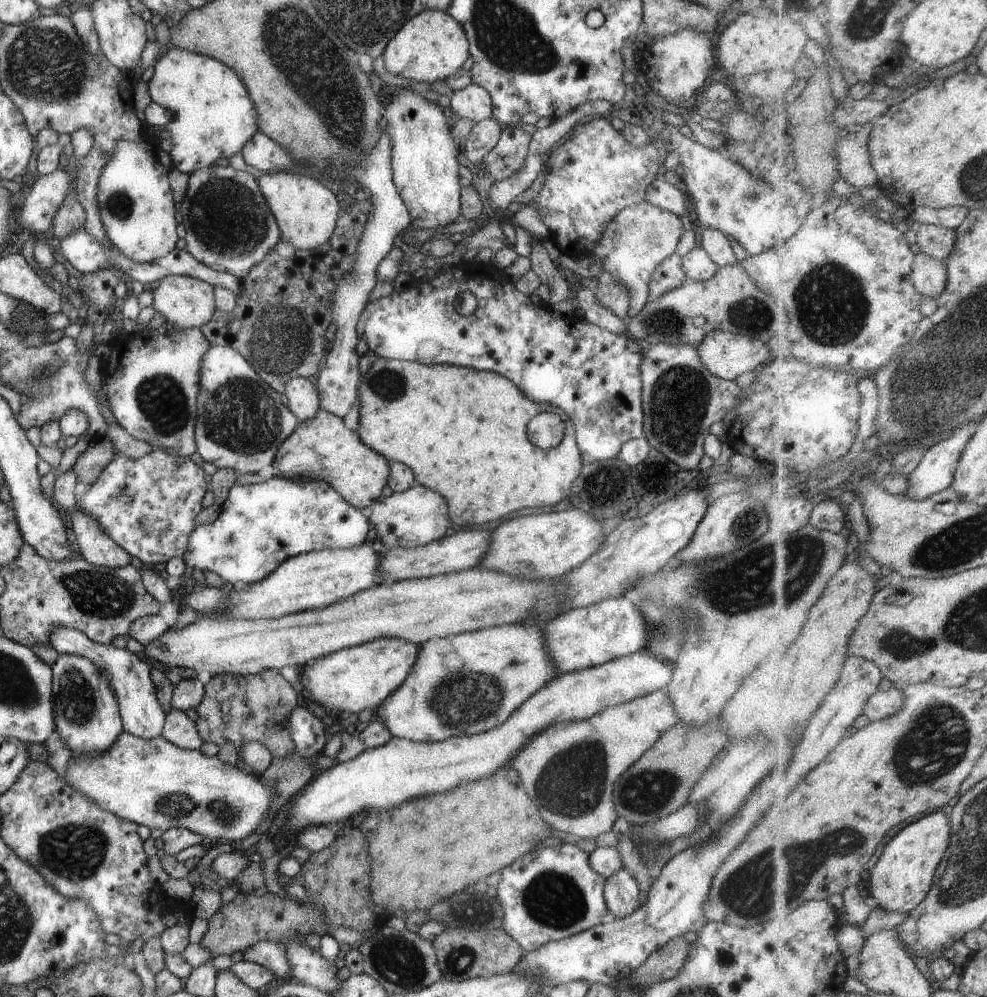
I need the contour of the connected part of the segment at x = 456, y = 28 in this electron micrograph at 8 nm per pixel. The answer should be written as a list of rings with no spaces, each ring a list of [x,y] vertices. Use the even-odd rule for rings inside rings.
[[[425,9],[406,20],[401,28],[389,40],[382,50],[381,56],[385,68],[391,74],[399,74],[403,78],[432,83],[434,80],[444,81],[451,76],[468,57],[468,40],[463,27],[445,11]]]

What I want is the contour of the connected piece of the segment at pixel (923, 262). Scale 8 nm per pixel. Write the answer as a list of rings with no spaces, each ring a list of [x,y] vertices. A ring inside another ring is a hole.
[[[920,252],[913,263],[912,281],[919,293],[937,298],[948,283],[947,267],[944,262]]]

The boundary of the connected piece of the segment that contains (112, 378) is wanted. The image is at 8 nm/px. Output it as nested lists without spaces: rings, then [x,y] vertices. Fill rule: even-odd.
[[[139,327],[130,335],[119,332],[106,346],[108,354],[101,359],[100,374],[103,382],[105,381],[104,393],[118,426],[134,439],[147,443],[152,449],[180,457],[189,457],[196,452],[194,420],[196,396],[199,392],[199,369],[201,357],[210,347],[203,333],[198,328],[178,328],[168,334],[163,329]]]

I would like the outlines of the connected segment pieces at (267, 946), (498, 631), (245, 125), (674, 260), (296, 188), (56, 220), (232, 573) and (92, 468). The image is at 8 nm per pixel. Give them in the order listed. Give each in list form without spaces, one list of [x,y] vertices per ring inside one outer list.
[[[257,941],[242,952],[242,960],[258,964],[271,971],[278,981],[286,981],[289,965],[280,945]]]
[[[499,625],[430,638],[419,646],[405,680],[402,680],[373,711],[391,737],[416,743],[432,743],[460,734],[472,735],[488,731],[501,724],[518,704],[557,675],[553,670],[552,661],[546,654],[540,625]]]
[[[168,46],[167,51],[153,65],[153,74],[147,82],[147,92],[151,101],[172,112],[169,121],[163,125],[170,136],[171,150],[168,155],[174,168],[188,176],[197,169],[214,164],[218,158],[227,159],[239,152],[249,137],[258,130],[253,103],[240,78],[214,58]]]
[[[673,252],[667,258],[659,261],[649,275],[647,281],[648,301],[654,301],[672,288],[678,287],[685,279],[681,257]]]
[[[287,171],[263,174],[257,182],[259,190],[276,220],[281,240],[285,240],[293,248],[311,250],[311,248],[323,244],[331,236],[339,215],[335,188],[331,185],[309,176],[303,176],[303,174]]]
[[[71,180],[71,188],[65,195],[58,210],[55,211],[51,222],[53,236],[59,239],[69,236],[75,229],[79,231],[84,228],[85,214],[83,207],[77,202],[73,184],[75,182]]]
[[[272,477],[264,482],[249,485],[233,485],[228,490],[225,502],[213,522],[195,527],[189,534],[186,551],[182,556],[185,570],[179,577],[179,583],[184,578],[191,578],[191,571],[198,568],[202,572],[214,572],[223,581],[228,581],[235,587],[261,580],[269,572],[279,566],[280,562],[292,556],[307,551],[319,549],[348,549],[359,546],[365,541],[369,530],[366,514],[346,500],[340,498],[325,481],[296,477],[286,479]]]
[[[107,435],[93,440],[85,452],[79,456],[70,469],[75,473],[77,482],[92,484],[102,471],[102,468],[111,461],[117,452]]]

